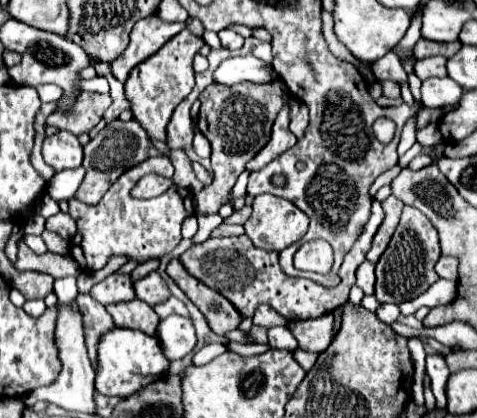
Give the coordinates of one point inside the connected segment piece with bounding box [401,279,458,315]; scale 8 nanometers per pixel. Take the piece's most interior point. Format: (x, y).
(444, 291)

